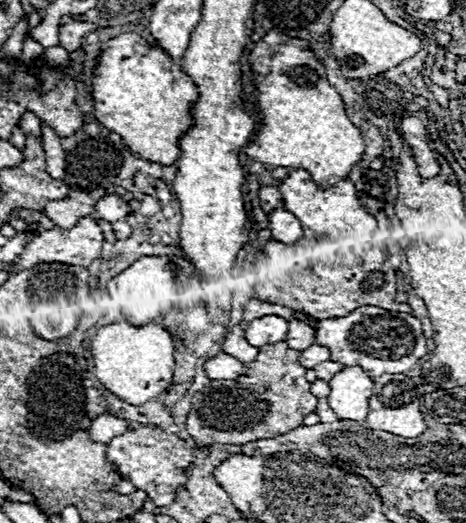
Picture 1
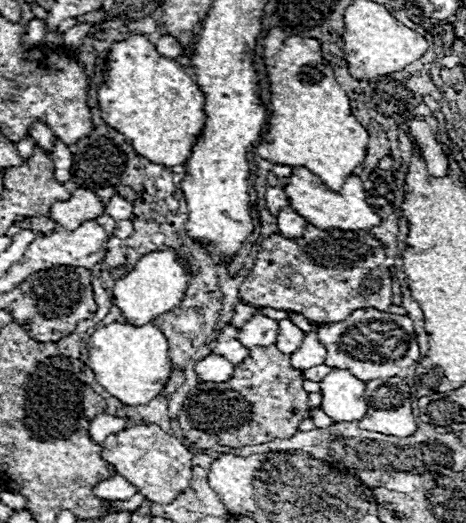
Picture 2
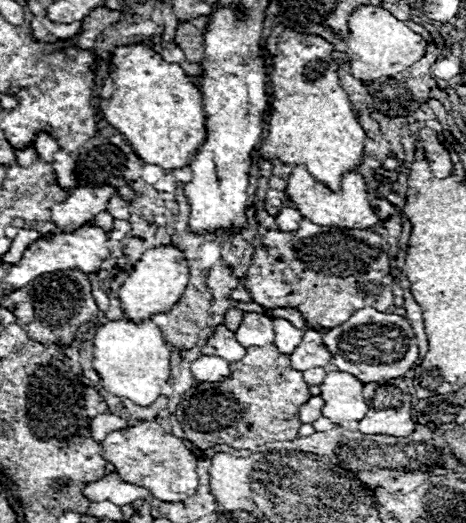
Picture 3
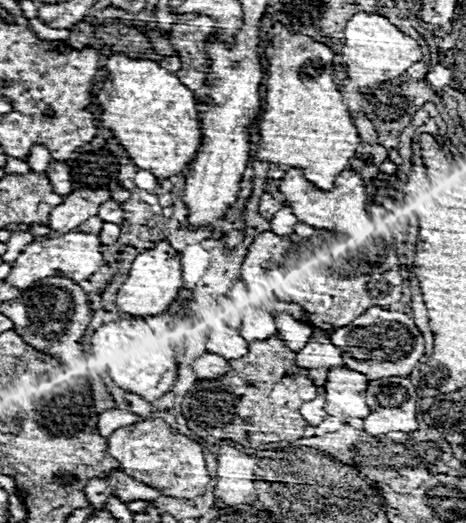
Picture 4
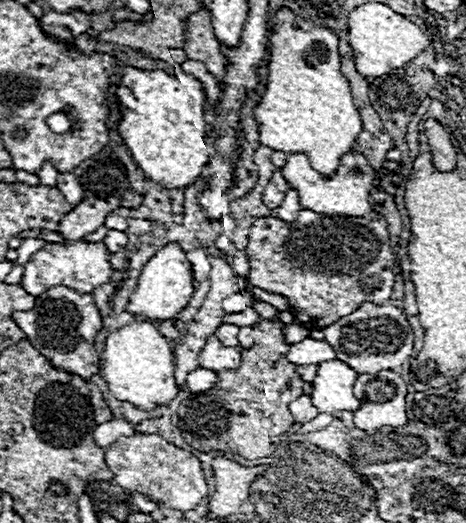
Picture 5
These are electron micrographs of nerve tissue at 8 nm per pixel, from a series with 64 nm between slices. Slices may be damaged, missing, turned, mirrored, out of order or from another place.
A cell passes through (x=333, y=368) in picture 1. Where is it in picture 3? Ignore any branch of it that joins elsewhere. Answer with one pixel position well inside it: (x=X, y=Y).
(x=315, y=378)

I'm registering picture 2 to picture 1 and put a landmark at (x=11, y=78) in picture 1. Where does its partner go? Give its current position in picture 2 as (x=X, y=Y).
(x=17, y=77)

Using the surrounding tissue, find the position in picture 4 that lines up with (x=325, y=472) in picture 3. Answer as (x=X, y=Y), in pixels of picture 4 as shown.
(x=331, y=469)

